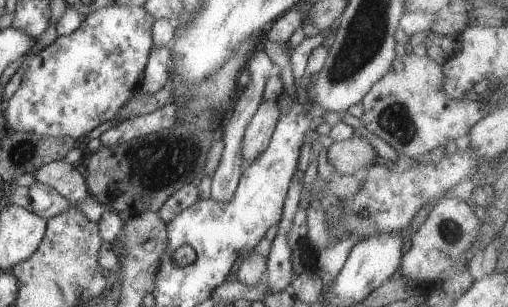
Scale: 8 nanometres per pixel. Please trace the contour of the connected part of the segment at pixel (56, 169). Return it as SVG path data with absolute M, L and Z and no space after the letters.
M64 160L42 165L34 173L37 182L52 187L73 203L86 200L90 196L84 176L75 165L72 166Z

